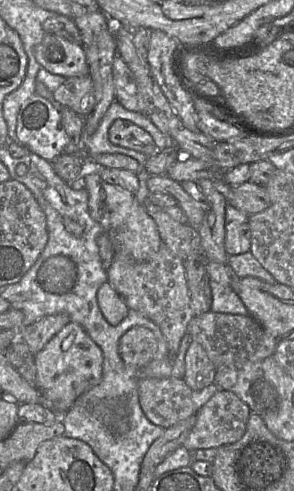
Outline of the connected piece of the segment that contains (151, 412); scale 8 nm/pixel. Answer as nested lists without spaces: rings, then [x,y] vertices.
[[[141,378],[138,381],[138,394],[141,408],[148,420],[164,429],[193,416],[217,392],[219,387],[211,384],[201,390],[191,389],[184,378]]]

